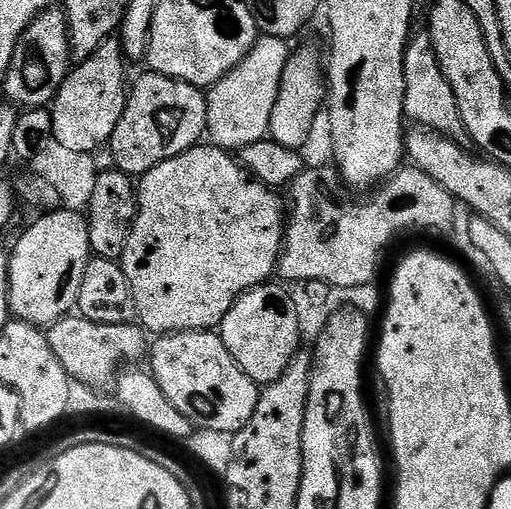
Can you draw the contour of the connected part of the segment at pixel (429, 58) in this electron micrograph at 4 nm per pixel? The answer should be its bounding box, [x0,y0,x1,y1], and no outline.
[403,32,467,142]

